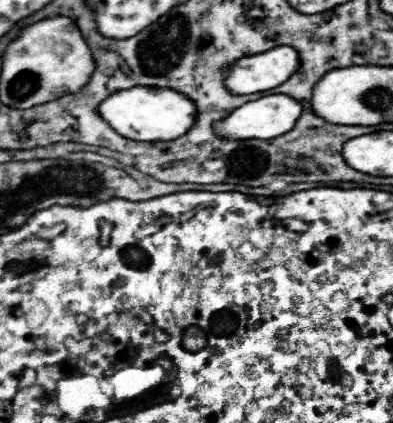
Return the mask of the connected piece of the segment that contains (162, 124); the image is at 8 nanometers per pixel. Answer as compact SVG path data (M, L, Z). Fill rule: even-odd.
M135 86L111 94L97 106L97 112L105 122L109 122L109 126L117 134L139 142L159 142L179 138L193 126L197 116L195 104L187 96L169 88L149 88L149 86Z

